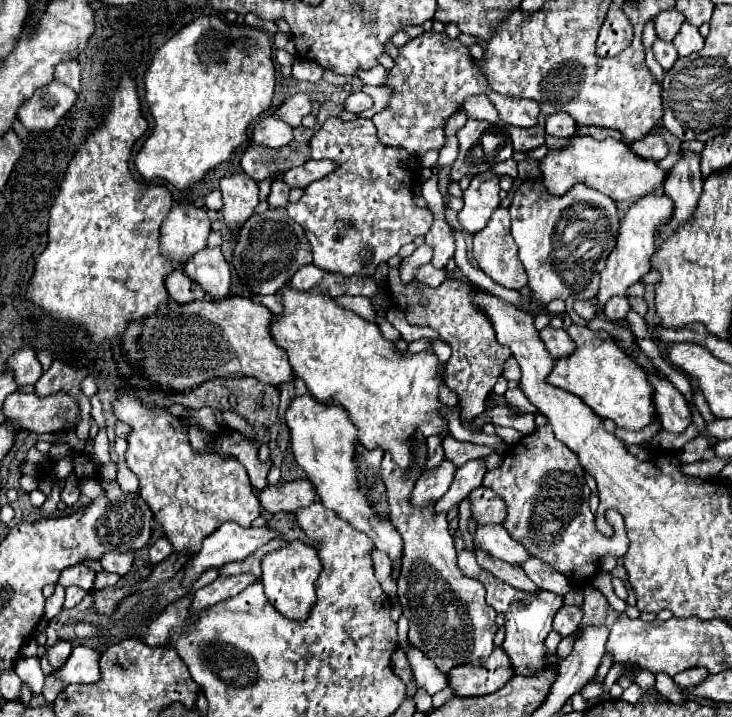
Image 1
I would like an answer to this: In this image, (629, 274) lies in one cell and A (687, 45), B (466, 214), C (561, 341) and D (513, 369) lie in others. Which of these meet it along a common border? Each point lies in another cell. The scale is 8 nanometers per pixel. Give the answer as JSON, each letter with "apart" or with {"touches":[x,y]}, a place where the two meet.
{"A":"apart","B":"apart","C":"apart","D":"apart"}

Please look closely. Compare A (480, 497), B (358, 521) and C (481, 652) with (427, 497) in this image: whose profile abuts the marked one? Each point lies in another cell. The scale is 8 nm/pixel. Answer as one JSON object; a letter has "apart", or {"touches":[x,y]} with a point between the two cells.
{"A":"apart","B":"apart","C":{"touches":[411,492]}}

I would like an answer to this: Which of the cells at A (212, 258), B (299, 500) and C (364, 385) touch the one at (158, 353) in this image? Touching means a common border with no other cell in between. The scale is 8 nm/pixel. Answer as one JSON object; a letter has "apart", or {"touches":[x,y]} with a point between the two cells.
{"A":{"touches":[217,300]},"B":"apart","C":{"touches":[281,347]}}

